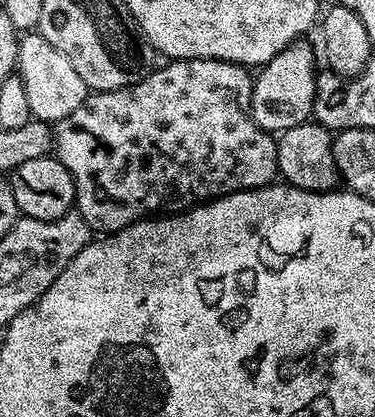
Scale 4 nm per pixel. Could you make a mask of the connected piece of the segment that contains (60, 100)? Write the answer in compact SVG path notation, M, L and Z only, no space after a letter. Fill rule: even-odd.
M38 32L24 33L19 39L17 77L25 84L25 97L29 100L32 119L48 124L60 122L65 116L69 116L69 112L81 108L89 93L85 80L77 76L77 68L73 68L66 56L62 52L57 52L57 48L53 48L53 44L49 44L49 40L42 38Z

